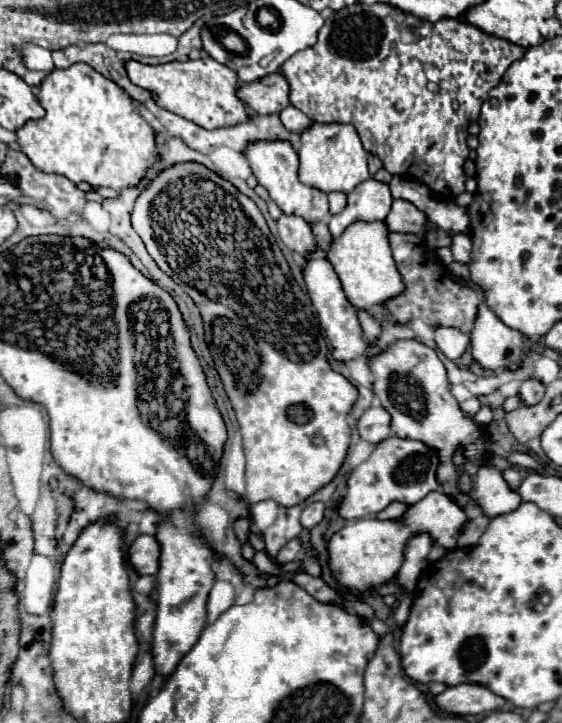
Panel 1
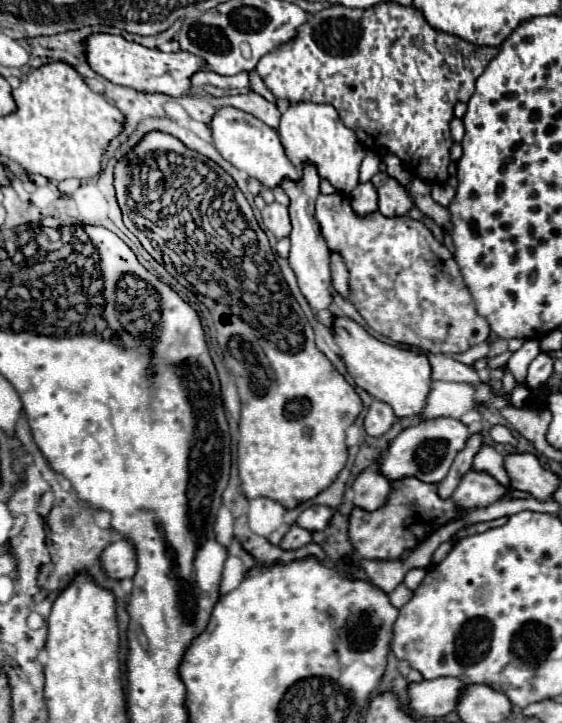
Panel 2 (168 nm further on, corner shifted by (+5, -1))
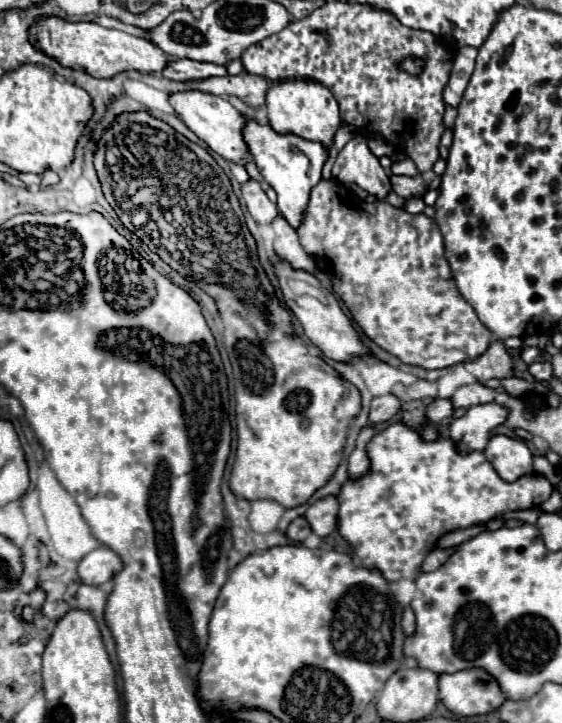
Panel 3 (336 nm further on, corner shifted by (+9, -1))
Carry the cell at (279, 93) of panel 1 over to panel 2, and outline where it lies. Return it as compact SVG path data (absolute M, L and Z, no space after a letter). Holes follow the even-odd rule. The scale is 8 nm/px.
M202 71L202 73L196 73L192 77L192 85L196 91L204 91L204 93L210 93L214 97L226 97L226 95L238 95L238 93L252 91L248 73L222 77L214 71Z

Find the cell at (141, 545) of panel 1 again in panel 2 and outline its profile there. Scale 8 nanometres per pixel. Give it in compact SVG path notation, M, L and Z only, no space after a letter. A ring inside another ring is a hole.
M128 539L108 545L102 553L102 567L112 579L126 579L136 575L136 551Z

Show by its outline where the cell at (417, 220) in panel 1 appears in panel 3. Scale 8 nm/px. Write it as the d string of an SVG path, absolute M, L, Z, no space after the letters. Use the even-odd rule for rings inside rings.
M362 135L348 141L338 153L332 165L332 177L340 183L356 183L378 199L386 197L390 191L390 177L378 157L368 149Z

